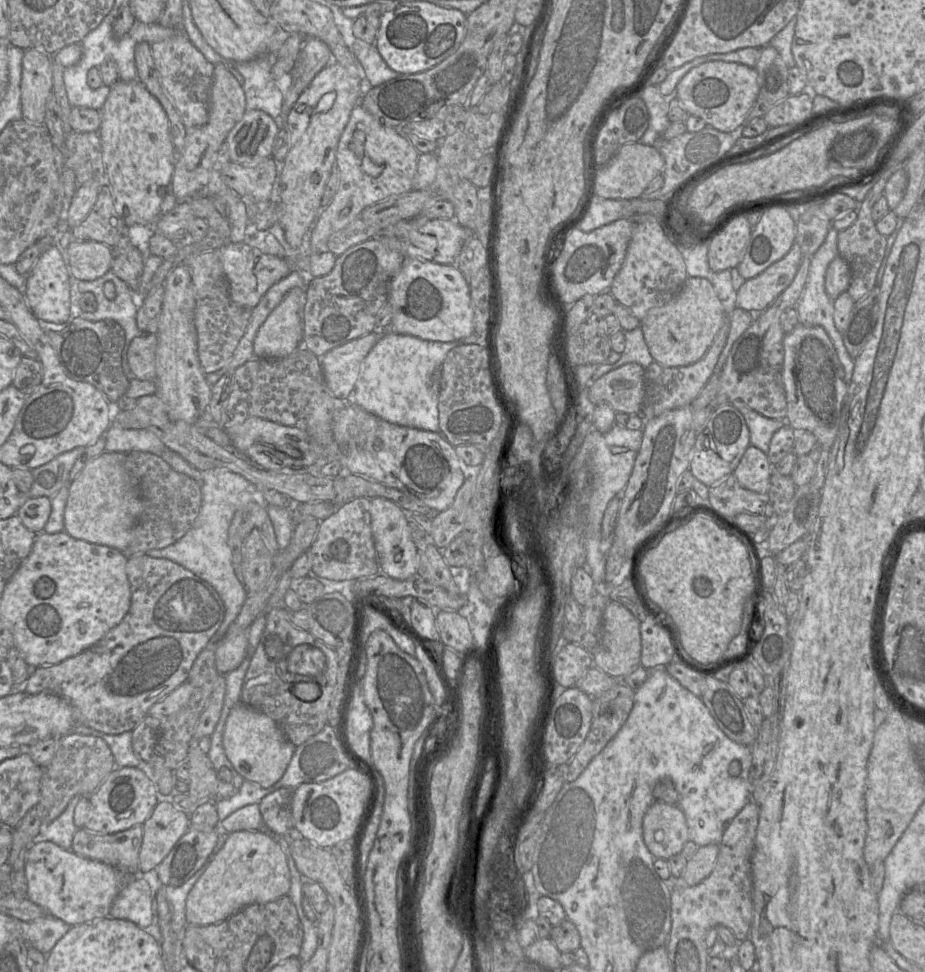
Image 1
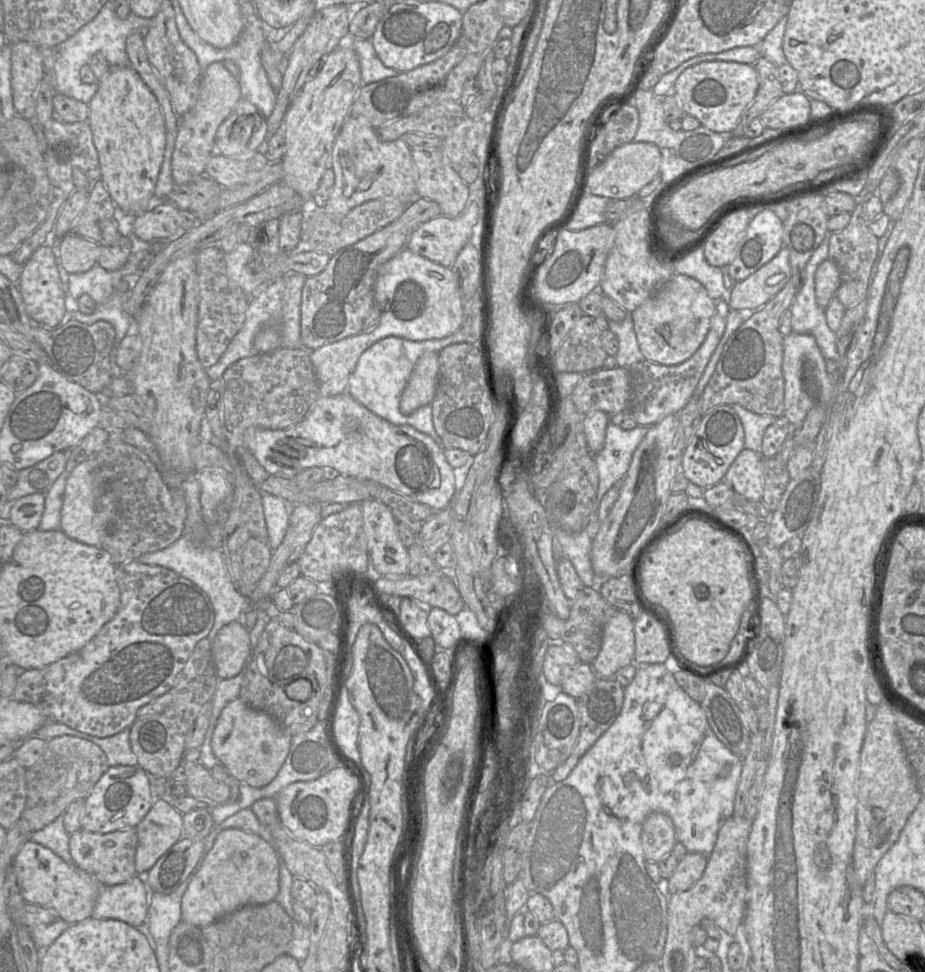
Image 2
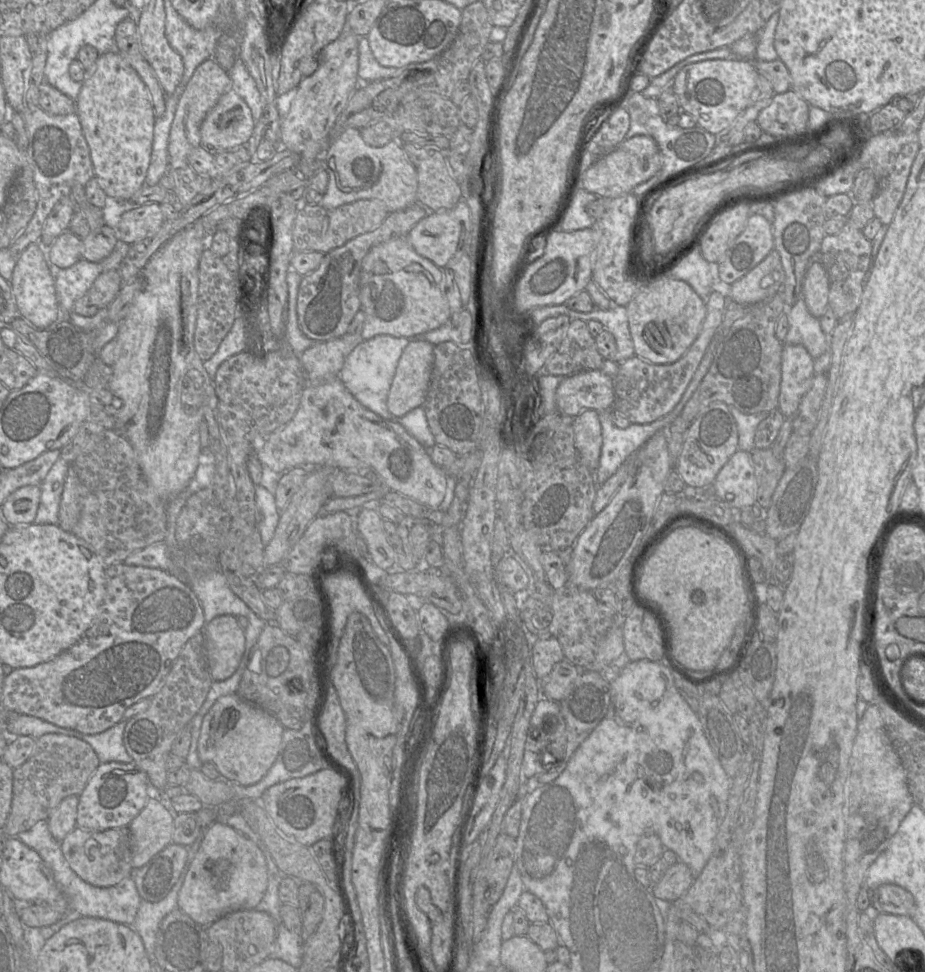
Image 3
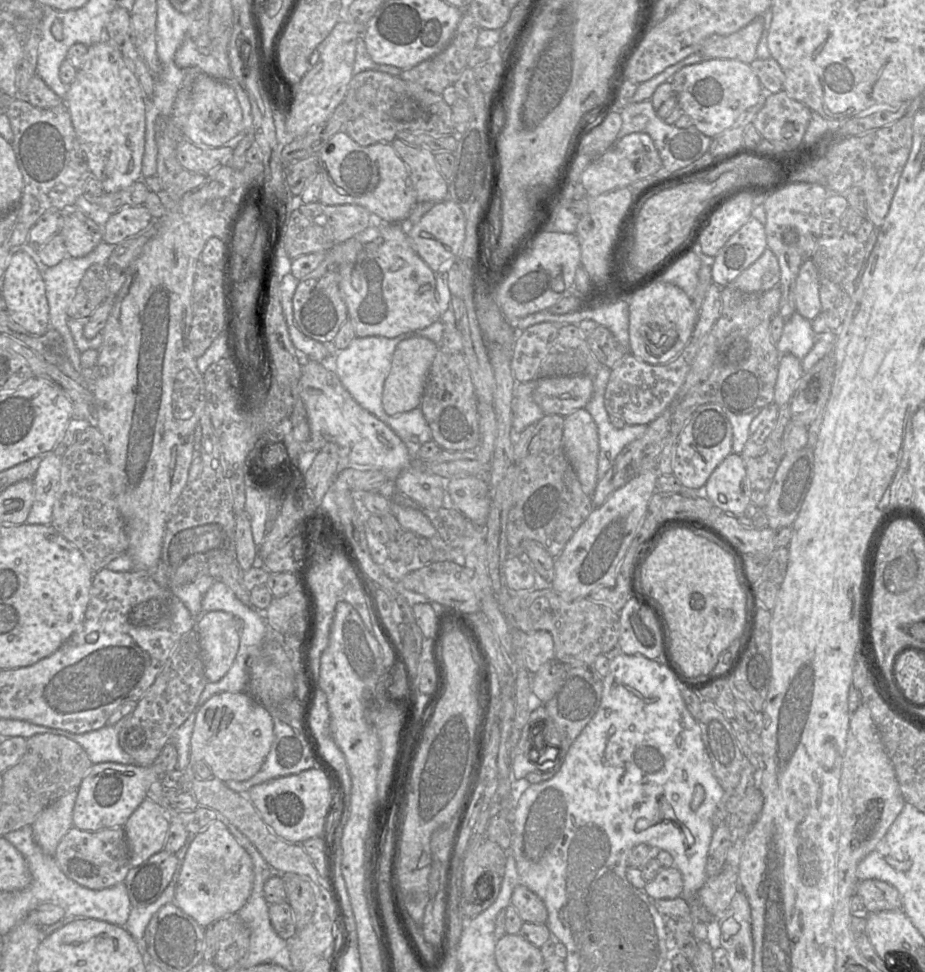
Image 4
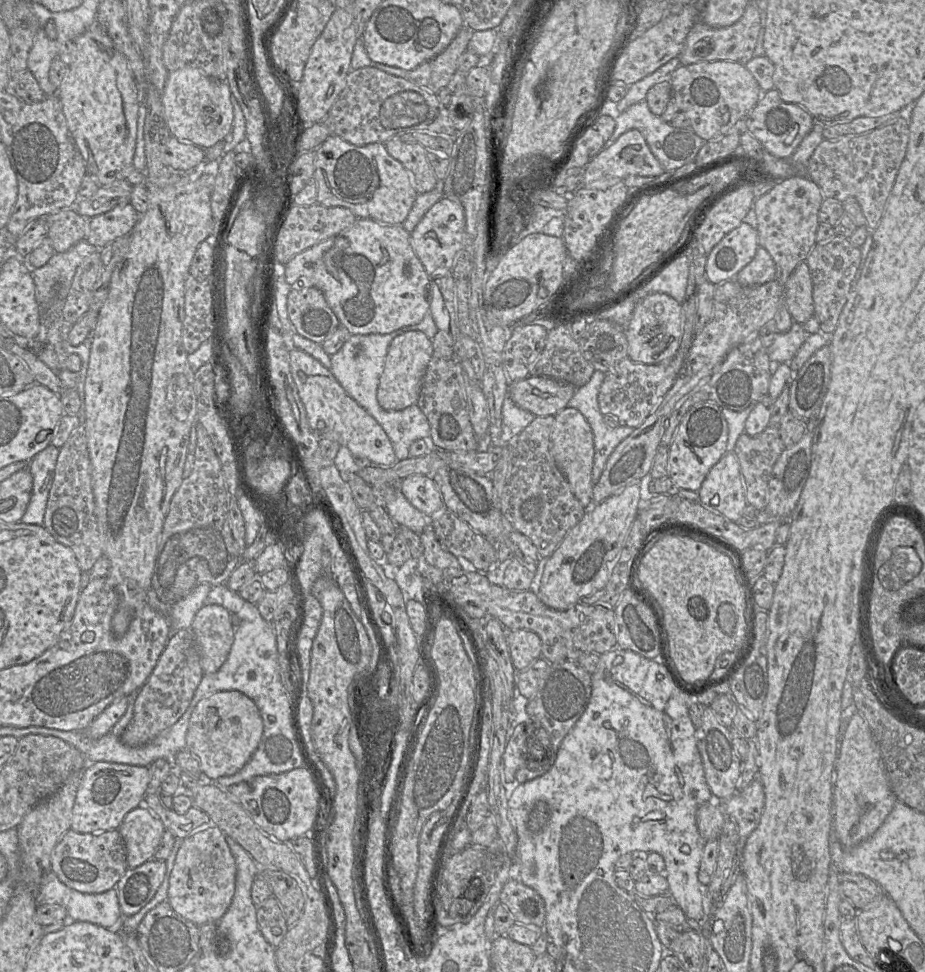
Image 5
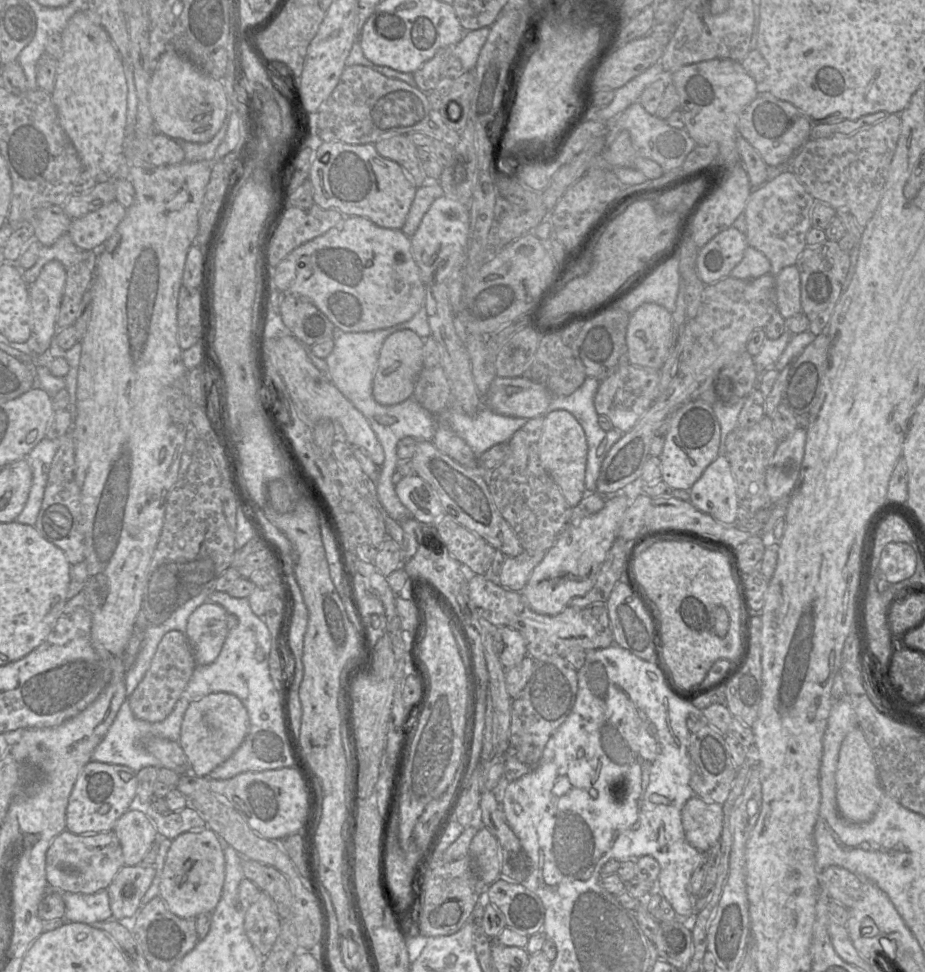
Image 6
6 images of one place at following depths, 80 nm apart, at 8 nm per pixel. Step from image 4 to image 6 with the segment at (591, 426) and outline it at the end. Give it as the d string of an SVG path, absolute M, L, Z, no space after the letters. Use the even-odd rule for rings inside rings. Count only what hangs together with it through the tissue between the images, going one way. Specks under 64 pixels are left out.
M557 409L549 411L544 416L542 433L538 441L539 459L571 506L577 505L586 494L584 479L587 452L585 432L570 412Z

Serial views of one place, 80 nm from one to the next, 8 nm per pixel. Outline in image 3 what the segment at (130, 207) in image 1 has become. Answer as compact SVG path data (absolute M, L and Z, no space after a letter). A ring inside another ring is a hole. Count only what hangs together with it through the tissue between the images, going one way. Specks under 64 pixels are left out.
M119 51L103 53L98 56L92 71L87 72L75 105L75 113L89 146L95 176L108 197L129 200L145 184L151 159L156 116L146 85Z

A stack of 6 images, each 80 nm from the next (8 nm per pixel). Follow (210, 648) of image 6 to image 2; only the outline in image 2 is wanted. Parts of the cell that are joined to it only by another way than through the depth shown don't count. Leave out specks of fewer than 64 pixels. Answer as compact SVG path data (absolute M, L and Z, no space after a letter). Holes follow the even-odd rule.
M238 621L222 627L212 642L213 661L220 679L236 676L249 654L249 631Z

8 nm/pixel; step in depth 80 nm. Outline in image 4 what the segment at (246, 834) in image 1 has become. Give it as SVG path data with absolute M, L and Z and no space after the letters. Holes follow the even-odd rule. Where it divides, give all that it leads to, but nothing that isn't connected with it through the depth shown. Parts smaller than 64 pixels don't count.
M218 817L194 835L183 860L173 903L206 928L221 918L237 913L248 900L253 881L250 855Z

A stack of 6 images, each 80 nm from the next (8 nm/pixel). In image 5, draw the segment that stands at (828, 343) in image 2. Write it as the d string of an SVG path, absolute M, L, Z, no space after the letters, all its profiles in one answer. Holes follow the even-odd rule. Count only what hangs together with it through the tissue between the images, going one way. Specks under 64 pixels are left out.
M794 321L788 331L783 333L777 332L773 343L766 348L770 361L789 365L789 362L801 347L807 335L809 334L804 331L802 324Z

